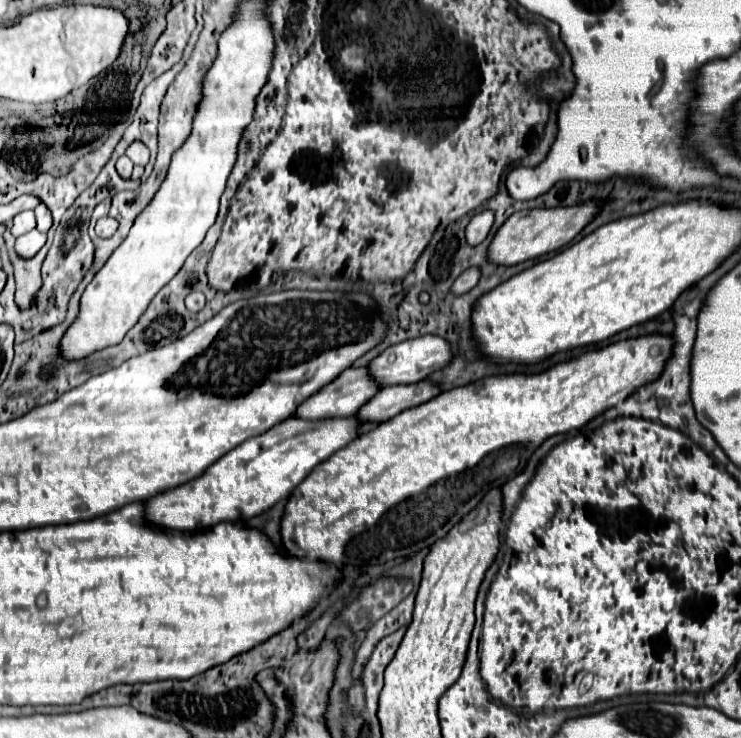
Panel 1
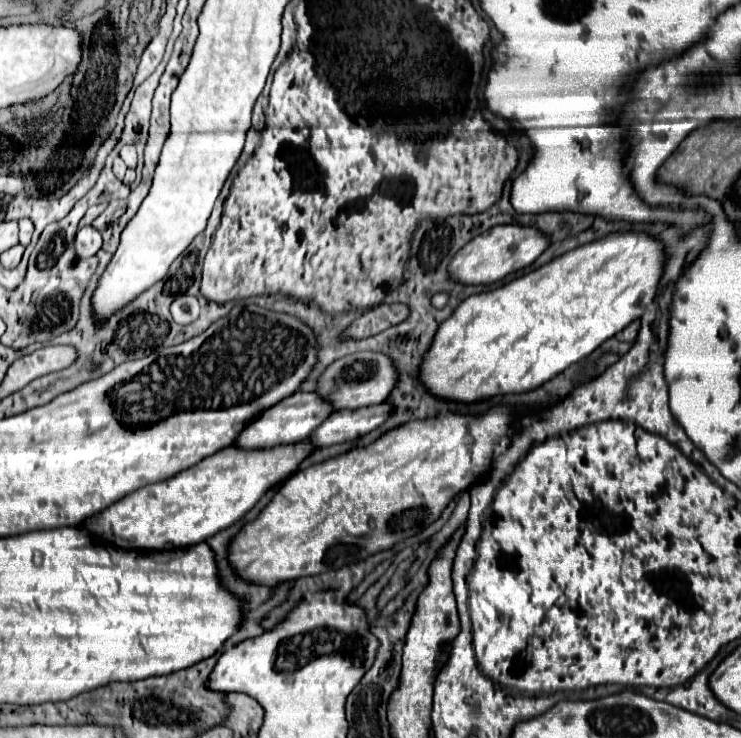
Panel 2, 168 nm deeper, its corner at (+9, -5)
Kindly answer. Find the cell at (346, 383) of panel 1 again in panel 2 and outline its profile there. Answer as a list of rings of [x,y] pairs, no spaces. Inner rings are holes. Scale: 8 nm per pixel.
[[[295,392],[289,398],[283,398],[275,406],[261,412],[257,418],[253,418],[245,426],[245,430],[237,436],[237,440],[233,444],[243,448],[243,450],[295,444],[295,442],[305,440],[329,416],[329,412],[331,412],[331,406],[327,402],[323,402],[323,398],[319,398],[315,392],[307,392],[307,394],[305,392]]]

